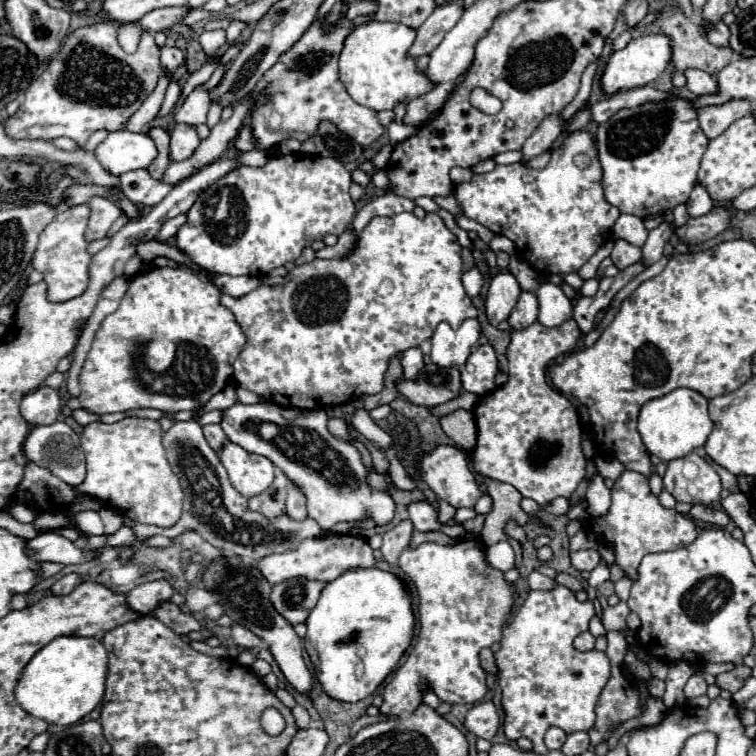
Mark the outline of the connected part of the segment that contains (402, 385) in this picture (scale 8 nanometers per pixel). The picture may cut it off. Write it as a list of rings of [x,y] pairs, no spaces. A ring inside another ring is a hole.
[[[434,363],[424,365],[416,379],[402,377],[396,381],[396,389],[400,395],[404,395],[414,405],[426,407],[436,407],[450,401],[452,397],[458,397],[460,387],[460,371],[456,367],[444,369]]]

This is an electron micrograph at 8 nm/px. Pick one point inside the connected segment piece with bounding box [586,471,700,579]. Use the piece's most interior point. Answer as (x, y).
(637, 524)

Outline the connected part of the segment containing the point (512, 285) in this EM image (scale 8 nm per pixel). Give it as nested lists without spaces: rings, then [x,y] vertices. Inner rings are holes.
[[[500,271],[490,279],[486,293],[486,315],[494,327],[510,317],[520,293],[522,289],[518,281],[508,271]]]

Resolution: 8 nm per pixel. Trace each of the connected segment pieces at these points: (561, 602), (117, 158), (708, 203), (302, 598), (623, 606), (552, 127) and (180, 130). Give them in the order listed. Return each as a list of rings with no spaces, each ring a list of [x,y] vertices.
[[[556,585],[552,591],[530,591],[510,625],[504,627],[496,663],[502,687],[506,739],[516,741],[528,737],[534,741],[536,753],[547,754],[544,733],[548,727],[556,725],[566,733],[590,731],[594,727],[594,707],[610,679],[610,661],[602,651],[580,653],[572,645],[576,635],[588,631],[592,615],[592,597],[580,603],[568,587]]]
[[[114,131],[96,147],[96,159],[112,175],[122,175],[136,169],[148,169],[156,159],[158,149],[154,141],[144,133]]]
[[[696,185],[696,187],[692,189],[692,195],[690,195],[688,203],[686,203],[688,213],[690,213],[692,217],[702,217],[702,215],[710,213],[712,207],[714,207],[714,203],[712,203],[710,195],[706,195],[706,189],[700,187],[700,185]]]
[[[288,579],[272,587],[270,601],[274,609],[290,623],[304,623],[308,613],[314,609],[324,583],[314,583],[308,579]]]
[[[620,601],[616,607],[606,607],[602,611],[602,623],[604,623],[606,631],[626,629],[626,615],[629,613],[630,609],[624,601]]]
[[[548,115],[538,125],[538,129],[530,135],[530,139],[524,143],[524,147],[522,147],[524,159],[536,157],[540,153],[546,153],[552,147],[552,143],[562,135],[562,127],[564,127],[562,115]]]
[[[178,123],[172,129],[170,137],[172,137],[172,141],[170,141],[170,159],[172,161],[188,159],[196,151],[196,147],[200,145],[200,137],[198,137],[194,125]]]

